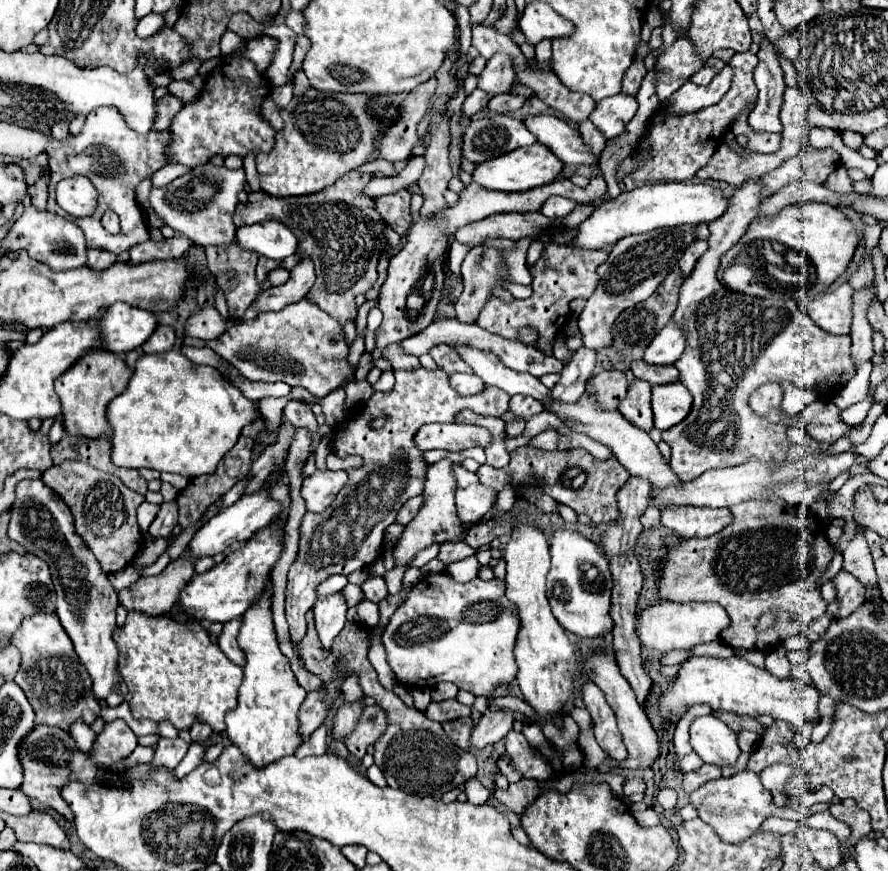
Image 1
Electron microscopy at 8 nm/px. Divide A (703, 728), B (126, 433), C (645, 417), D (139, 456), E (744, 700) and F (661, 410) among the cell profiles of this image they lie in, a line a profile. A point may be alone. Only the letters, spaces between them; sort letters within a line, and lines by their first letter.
A
B D
C
E
F

